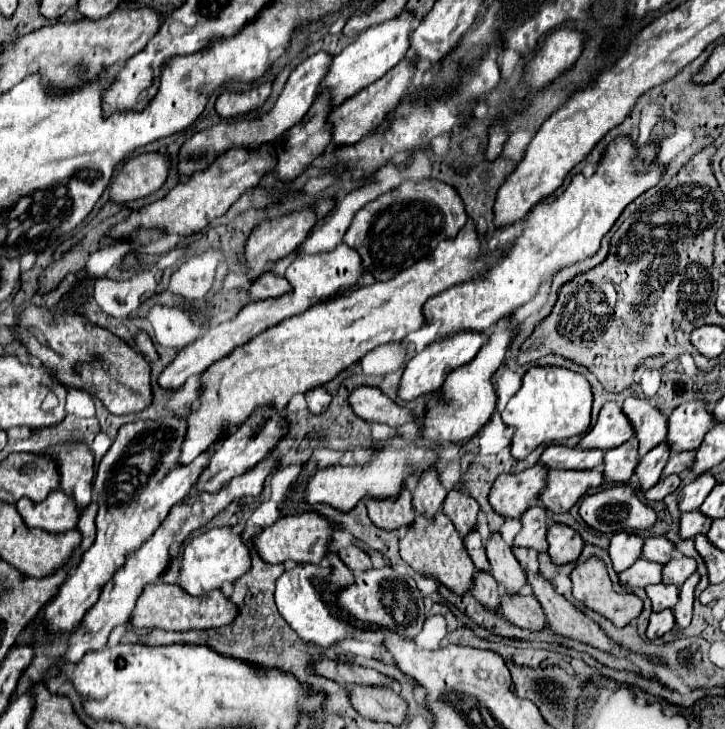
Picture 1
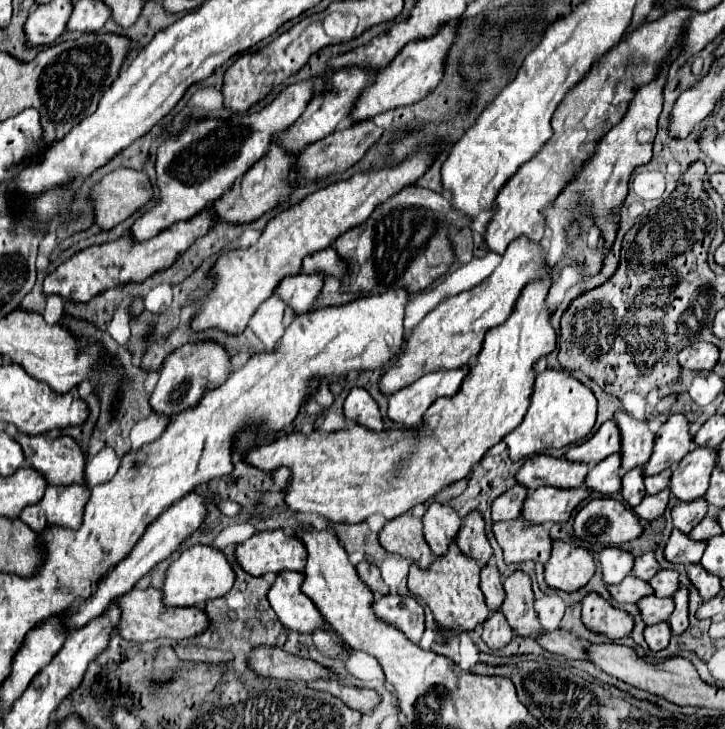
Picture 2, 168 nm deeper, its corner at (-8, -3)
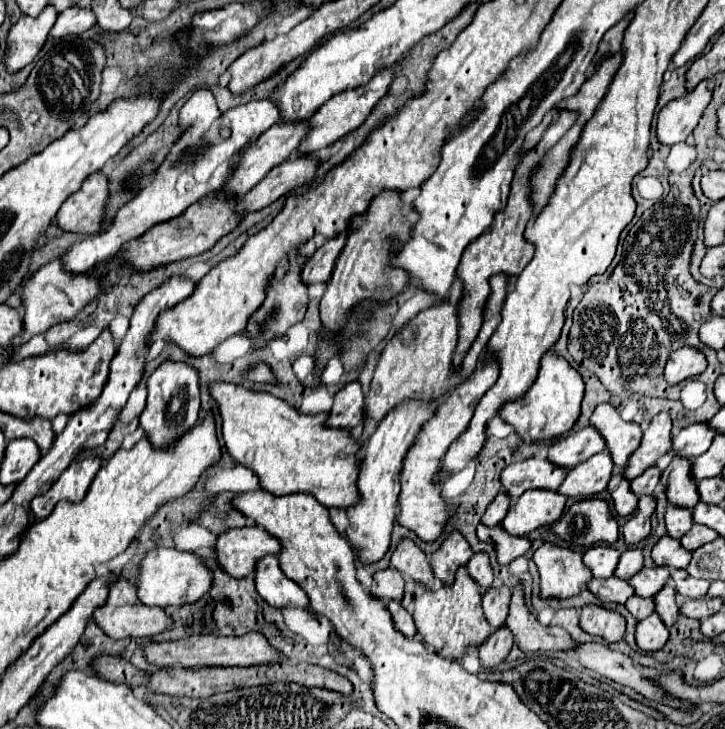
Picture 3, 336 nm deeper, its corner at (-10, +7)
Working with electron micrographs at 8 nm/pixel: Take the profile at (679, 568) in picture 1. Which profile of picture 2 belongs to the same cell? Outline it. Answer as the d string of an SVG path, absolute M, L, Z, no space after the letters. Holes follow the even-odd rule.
M659 570L651 580L649 584L653 586L655 590L655 596L673 596L679 588L679 572L677 570Z

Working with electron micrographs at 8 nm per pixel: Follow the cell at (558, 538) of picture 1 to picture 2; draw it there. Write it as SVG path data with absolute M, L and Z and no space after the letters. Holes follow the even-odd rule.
M563 540L553 542L553 552L545 564L545 582L565 592L579 590L595 574L595 564L587 548L571 546Z

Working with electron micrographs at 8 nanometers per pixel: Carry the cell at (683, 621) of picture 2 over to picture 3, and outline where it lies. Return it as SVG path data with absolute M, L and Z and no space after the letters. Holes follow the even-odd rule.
M665 586L655 596L655 612L659 614L659 618L663 620L663 624L667 628L671 628L675 624L675 620L679 618L679 606L675 602L675 590L671 586Z

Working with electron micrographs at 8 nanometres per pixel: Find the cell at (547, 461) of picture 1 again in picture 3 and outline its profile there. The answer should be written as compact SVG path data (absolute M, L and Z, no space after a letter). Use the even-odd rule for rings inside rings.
M529 458L523 462L509 464L501 472L501 486L507 496L517 498L527 490L555 490L567 476L567 470L551 466L547 460L539 458Z

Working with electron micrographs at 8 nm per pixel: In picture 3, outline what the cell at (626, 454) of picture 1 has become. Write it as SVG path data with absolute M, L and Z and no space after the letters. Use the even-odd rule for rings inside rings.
M599 452L573 466L557 492L563 496L595 496L607 488L611 470L611 456L607 452Z

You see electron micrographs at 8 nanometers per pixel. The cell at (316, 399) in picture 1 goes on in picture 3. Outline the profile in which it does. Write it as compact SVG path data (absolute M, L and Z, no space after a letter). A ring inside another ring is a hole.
M301 354L295 362L293 362L293 372L295 372L295 376L299 378L299 382L305 386L305 388L315 388L317 386L317 382L315 382L315 378L313 378L313 366L315 366L315 362L313 362L313 358L311 356L307 356L307 354Z

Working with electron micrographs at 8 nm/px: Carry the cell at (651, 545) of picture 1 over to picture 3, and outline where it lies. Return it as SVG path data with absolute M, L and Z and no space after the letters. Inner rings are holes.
M629 548L621 554L619 564L615 568L615 576L621 580L629 580L643 568L643 554L639 548Z

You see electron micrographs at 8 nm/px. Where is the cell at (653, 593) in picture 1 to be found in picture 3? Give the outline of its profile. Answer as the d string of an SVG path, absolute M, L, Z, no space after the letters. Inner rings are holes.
M631 596L631 598L625 602L625 608L633 614L633 618L635 618L635 620L643 620L643 618L647 618L649 614L653 614L655 604L653 604L653 598L639 598L639 596Z

